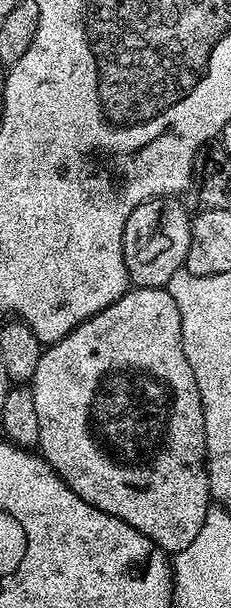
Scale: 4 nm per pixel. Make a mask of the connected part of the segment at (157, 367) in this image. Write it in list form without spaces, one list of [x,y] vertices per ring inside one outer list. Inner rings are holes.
[[[160,287],[130,289],[122,299],[83,321],[70,335],[64,335],[57,343],[46,346],[41,352],[39,369],[35,369],[31,386],[39,416],[39,454],[72,491],[79,493],[87,505],[95,505],[95,509],[103,509],[103,513],[111,513],[119,517],[119,521],[127,521],[127,525],[139,529],[139,533],[155,541],[155,545],[159,545],[166,553],[187,549],[187,545],[195,541],[195,533],[203,529],[203,521],[211,506],[209,472],[205,470],[203,401],[199,397],[199,385],[195,385],[195,373],[187,361],[187,353],[183,353],[179,305],[175,305],[175,297],[171,297],[169,290]]]

